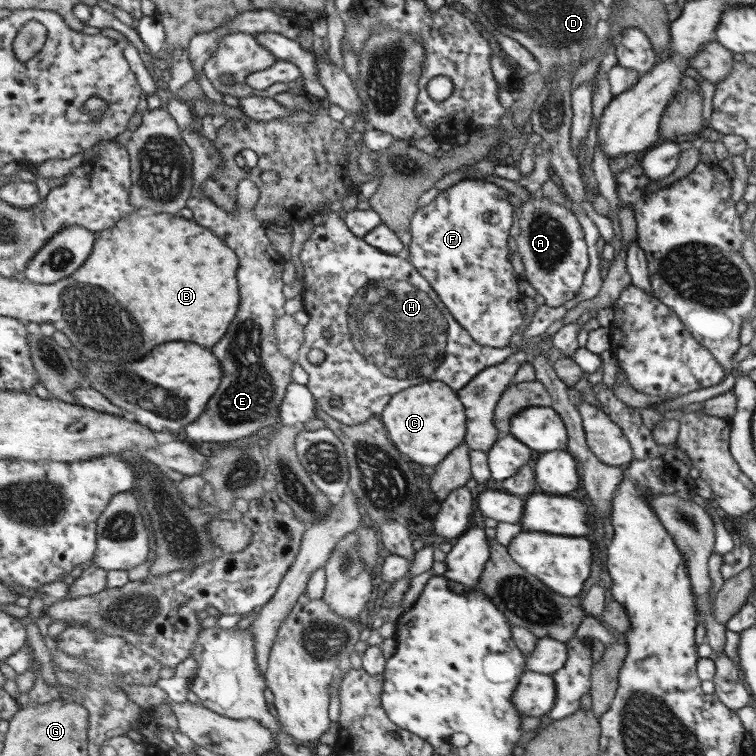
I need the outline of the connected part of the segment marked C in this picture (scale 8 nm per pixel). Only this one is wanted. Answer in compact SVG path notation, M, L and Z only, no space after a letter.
M439 380L418 384L399 392L399 396L395 396L395 400L391 400L391 404L379 416L385 422L391 440L411 462L436 467L466 441L466 405L457 392L451 385Z

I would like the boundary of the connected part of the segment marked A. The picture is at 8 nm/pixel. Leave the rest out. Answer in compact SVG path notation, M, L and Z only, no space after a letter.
M538 194L531 196L532 199L522 203L518 209L514 246L523 260L528 282L544 297L546 304L563 308L566 302L579 294L584 285L589 270L587 242L583 228L570 208Z

